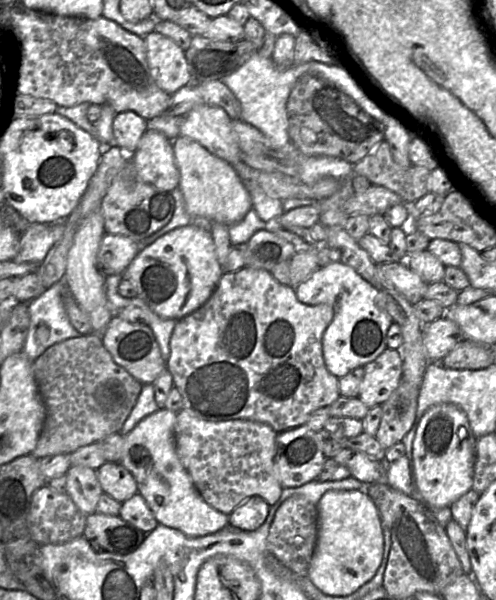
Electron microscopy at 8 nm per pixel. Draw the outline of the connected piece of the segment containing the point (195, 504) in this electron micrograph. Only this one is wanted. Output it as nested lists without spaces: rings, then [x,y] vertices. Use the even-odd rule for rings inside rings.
[[[166,407],[160,408],[124,435],[120,464],[134,476],[138,493],[144,497],[160,525],[178,529],[191,537],[215,534],[229,525],[229,516],[202,498],[181,463],[175,446],[176,414]]]

